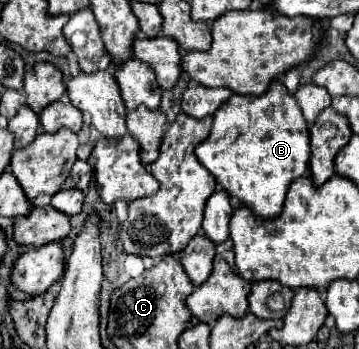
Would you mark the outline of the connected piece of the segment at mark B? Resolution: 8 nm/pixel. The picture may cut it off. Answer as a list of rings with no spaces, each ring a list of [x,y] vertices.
[[[274,80],[268,92],[262,96],[232,96],[220,106],[220,110],[214,114],[214,126],[212,126],[210,136],[204,142],[200,142],[200,146],[194,150],[200,164],[206,166],[216,178],[216,182],[224,188],[224,190],[216,190],[208,198],[206,208],[204,208],[202,230],[214,244],[220,244],[228,238],[228,222],[232,216],[230,196],[236,198],[240,204],[250,206],[250,210],[262,218],[274,218],[282,212],[290,182],[306,174],[308,170],[308,158],[310,158],[310,138],[308,136],[310,136],[308,124],[302,118],[300,106],[296,98],[288,94],[286,86],[282,86],[280,80]]]

